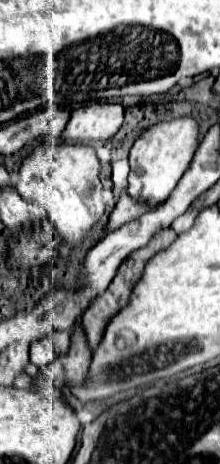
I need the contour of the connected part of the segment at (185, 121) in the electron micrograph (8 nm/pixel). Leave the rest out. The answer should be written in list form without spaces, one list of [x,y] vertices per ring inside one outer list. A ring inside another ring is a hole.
[[[173,118],[167,122],[157,122],[143,130],[143,134],[135,140],[129,154],[129,188],[127,192],[141,202],[165,202],[169,194],[175,190],[181,176],[189,170],[193,154],[199,146],[199,124],[189,118]]]

